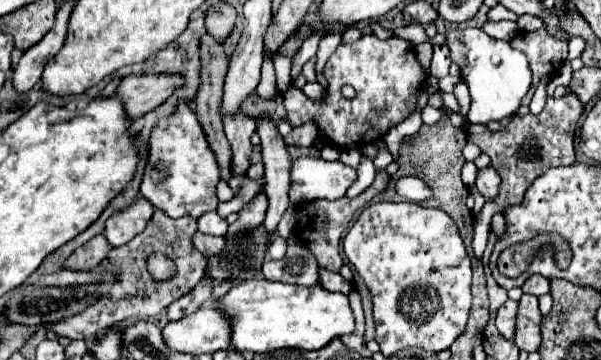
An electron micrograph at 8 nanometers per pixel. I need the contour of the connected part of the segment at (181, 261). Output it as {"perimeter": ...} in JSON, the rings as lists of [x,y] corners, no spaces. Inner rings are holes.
{"perimeter":[[[154,209],[154,215],[148,221],[144,233],[136,235],[126,245],[110,251],[108,261],[112,261],[112,269],[120,269],[122,273],[120,273],[116,285],[110,289],[108,297],[100,297],[100,301],[96,305],[88,307],[84,313],[80,313],[76,317],[58,321],[54,325],[54,333],[62,335],[62,337],[70,337],[70,339],[88,339],[88,337],[96,335],[98,331],[112,327],[118,321],[154,317],[174,301],[174,291],[178,291],[180,295],[192,291],[194,285],[204,277],[204,267],[206,267],[206,257],[192,245],[192,235],[196,231],[198,231],[196,219],[192,219],[192,217],[172,219],[162,209]],[[154,251],[164,253],[174,263],[176,271],[180,271],[180,279],[174,277],[168,281],[156,281],[150,275],[146,265],[148,265],[148,257]]]}

